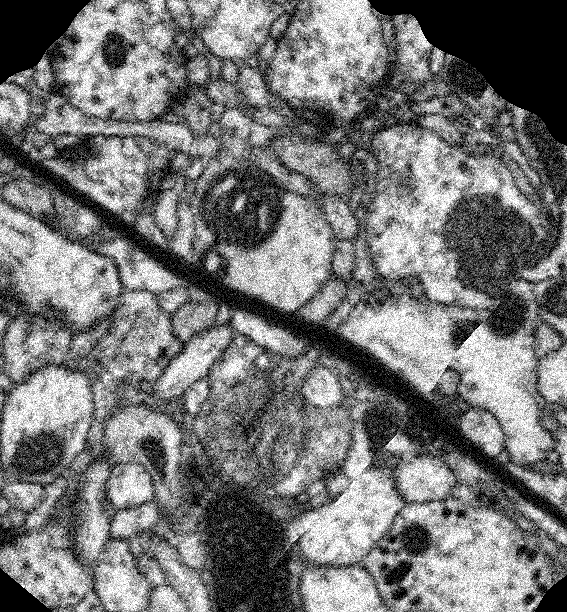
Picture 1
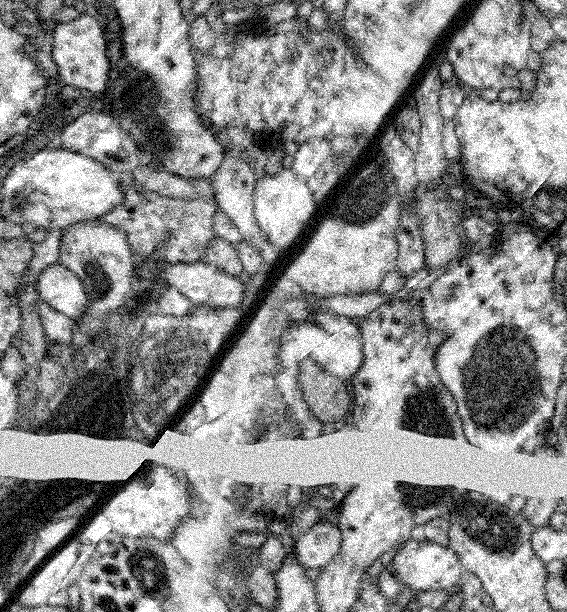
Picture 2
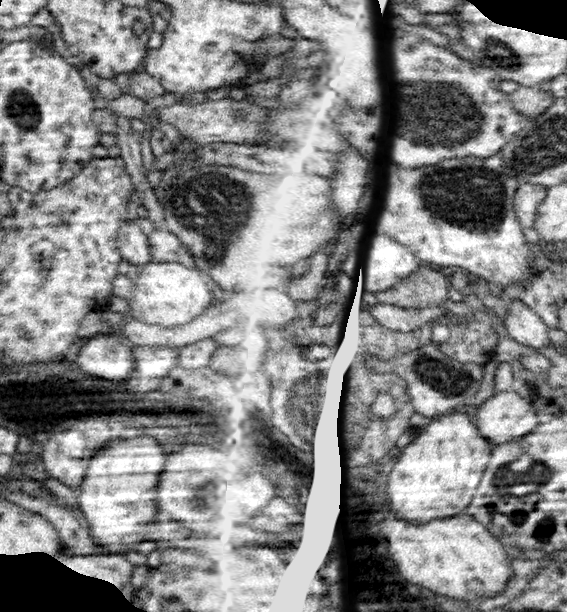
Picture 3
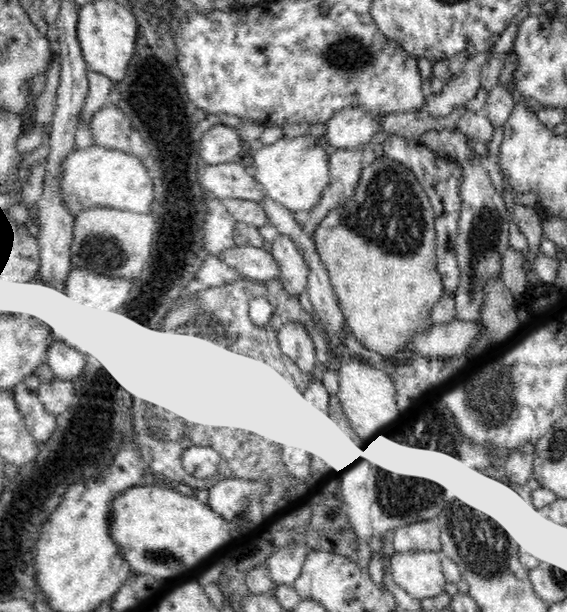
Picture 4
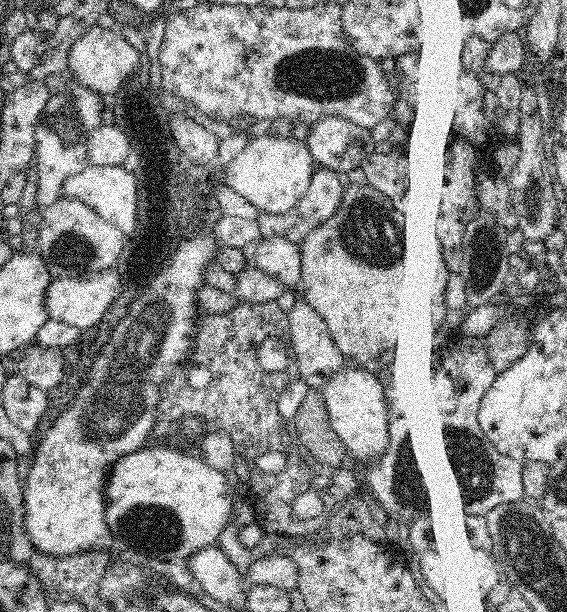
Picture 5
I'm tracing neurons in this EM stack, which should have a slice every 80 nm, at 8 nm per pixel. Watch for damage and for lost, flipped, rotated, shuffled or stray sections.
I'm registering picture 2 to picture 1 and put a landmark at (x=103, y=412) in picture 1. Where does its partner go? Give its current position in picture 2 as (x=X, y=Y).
(x=91, y=227)

